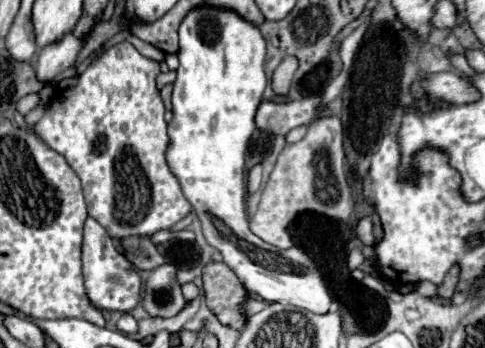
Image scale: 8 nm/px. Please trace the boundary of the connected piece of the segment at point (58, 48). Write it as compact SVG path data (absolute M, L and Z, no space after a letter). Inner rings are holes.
M72 31L66 33L62 39L44 45L38 51L38 65L36 65L36 75L40 81L50 81L58 77L58 73L70 69L86 45L86 37L78 37Z

